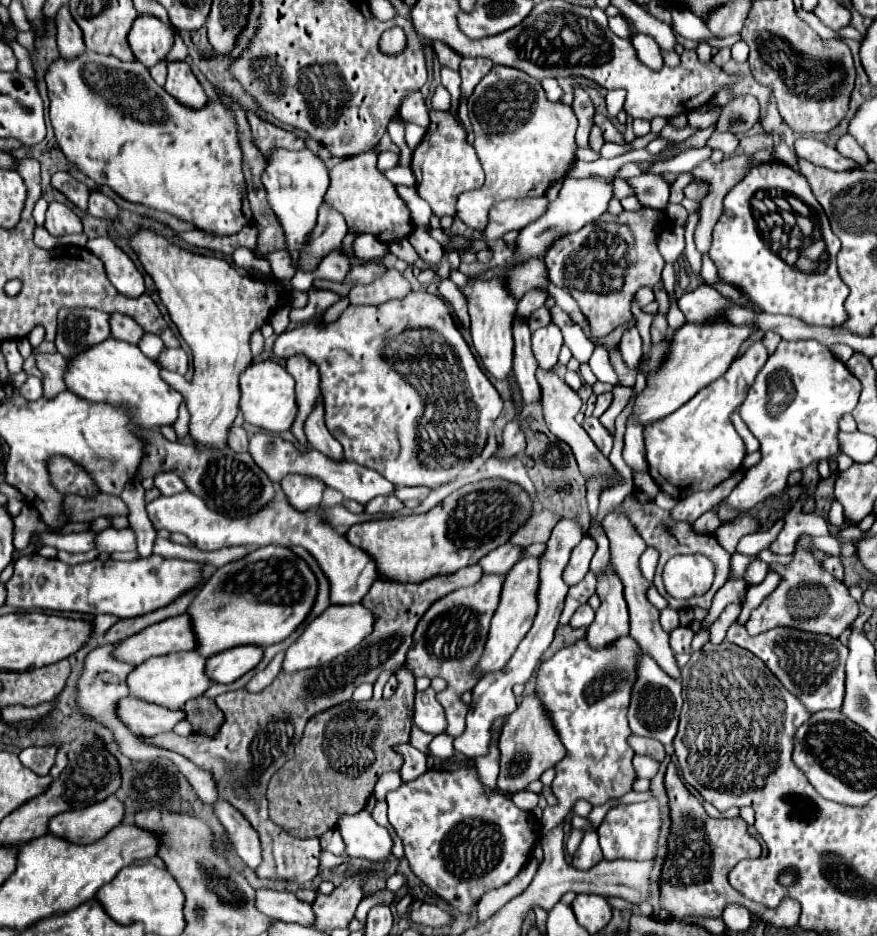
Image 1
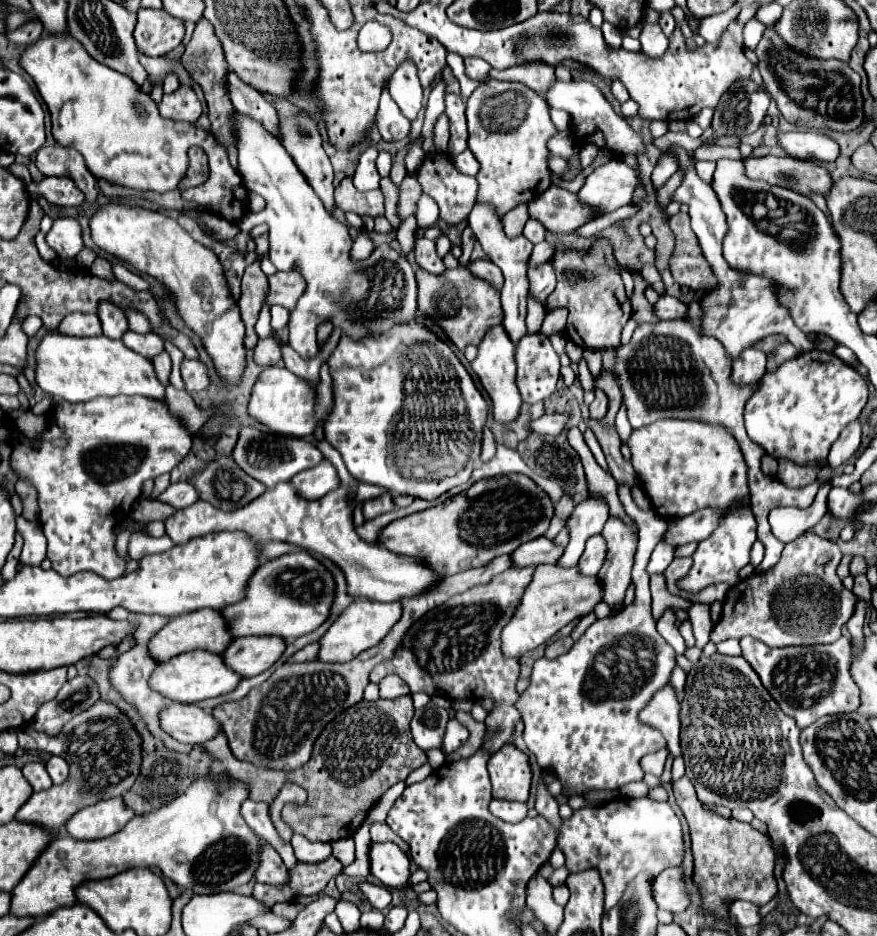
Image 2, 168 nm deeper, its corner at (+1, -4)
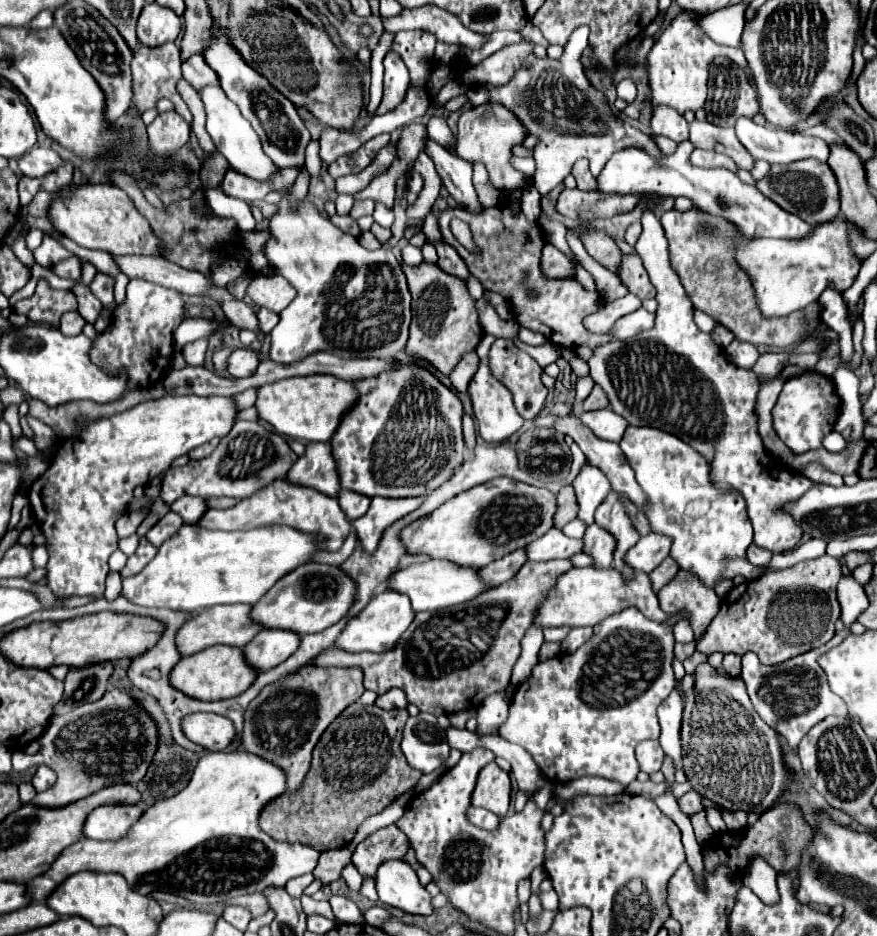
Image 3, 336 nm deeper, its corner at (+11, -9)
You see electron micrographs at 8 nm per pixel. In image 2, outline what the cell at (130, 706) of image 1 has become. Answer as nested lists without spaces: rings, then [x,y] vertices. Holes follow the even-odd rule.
[[[172,703],[160,715],[162,727],[182,743],[206,743],[222,733],[220,721],[198,705]]]

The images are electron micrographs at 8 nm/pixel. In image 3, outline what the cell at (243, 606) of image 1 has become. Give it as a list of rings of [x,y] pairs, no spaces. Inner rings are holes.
[[[306,562],[282,576],[250,610],[250,620],[266,630],[290,630],[300,636],[316,634],[338,622],[354,600],[354,582],[338,568]]]

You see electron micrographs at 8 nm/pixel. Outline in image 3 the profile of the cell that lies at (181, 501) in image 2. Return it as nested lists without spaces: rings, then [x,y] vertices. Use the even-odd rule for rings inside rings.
[[[182,496],[182,498],[178,498],[176,502],[170,504],[170,510],[176,512],[176,514],[180,514],[182,520],[184,520],[184,524],[194,524],[206,512],[206,504],[204,504],[204,498]]]

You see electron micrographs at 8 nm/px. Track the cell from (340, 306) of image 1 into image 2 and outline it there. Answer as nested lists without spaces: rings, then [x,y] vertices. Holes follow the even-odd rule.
[[[327,363],[322,364],[320,368],[320,382],[316,387],[296,377],[284,367],[266,367],[254,383],[248,411],[256,421],[260,421],[268,429],[288,437],[302,439],[314,435],[314,431],[324,425],[328,413],[332,411],[332,405],[334,405],[334,393],[332,393],[332,377]]]

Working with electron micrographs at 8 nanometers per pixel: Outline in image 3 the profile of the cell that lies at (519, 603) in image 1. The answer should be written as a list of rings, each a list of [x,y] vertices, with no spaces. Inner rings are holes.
[[[572,568],[564,574],[560,574],[554,582],[554,586],[544,594],[538,608],[534,610],[534,626],[546,630],[546,628],[558,628],[558,626],[596,626],[602,622],[602,618],[608,618],[610,614],[616,614],[622,608],[636,606],[644,616],[652,618],[654,622],[666,624],[668,614],[664,614],[658,606],[658,598],[650,588],[648,574],[636,572],[634,578],[626,584],[622,582],[622,576],[618,570],[598,570],[598,568]]]

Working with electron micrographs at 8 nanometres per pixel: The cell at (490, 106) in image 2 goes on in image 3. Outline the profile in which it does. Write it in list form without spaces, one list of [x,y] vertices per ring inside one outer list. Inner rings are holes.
[[[486,102],[480,106],[466,108],[458,120],[456,134],[456,154],[468,162],[482,162],[488,170],[488,180],[496,190],[526,190],[532,184],[532,178],[518,172],[512,164],[512,148],[522,144],[526,138],[526,128],[522,120],[498,102]]]

